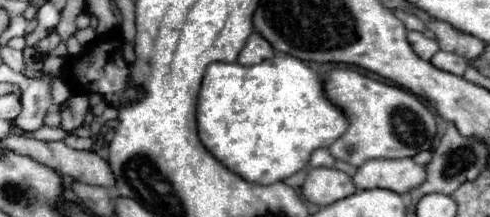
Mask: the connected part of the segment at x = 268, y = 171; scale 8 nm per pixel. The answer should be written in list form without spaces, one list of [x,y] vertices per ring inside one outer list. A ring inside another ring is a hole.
[[[277,53],[273,59],[251,67],[239,63],[211,63],[205,71],[197,103],[199,137],[223,165],[251,183],[269,185],[295,175],[307,167],[315,149],[329,147],[347,131],[347,127],[349,119],[343,109],[325,97],[321,77],[297,57]]]

